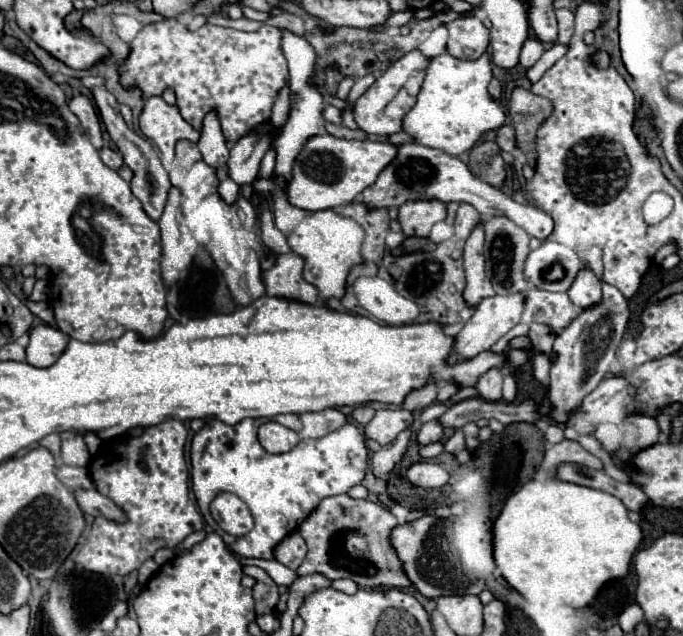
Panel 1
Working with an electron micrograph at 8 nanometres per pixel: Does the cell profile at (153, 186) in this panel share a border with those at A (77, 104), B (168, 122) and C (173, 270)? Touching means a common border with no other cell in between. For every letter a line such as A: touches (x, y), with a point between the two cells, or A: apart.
A: touches (97, 111)
B: touches (147, 139)
C: touches (165, 203)

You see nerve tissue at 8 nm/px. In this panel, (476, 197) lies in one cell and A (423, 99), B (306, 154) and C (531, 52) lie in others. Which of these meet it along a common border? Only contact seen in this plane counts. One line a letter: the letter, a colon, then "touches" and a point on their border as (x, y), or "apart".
A: touches (436, 149)
B: touches (380, 172)
C: apart

